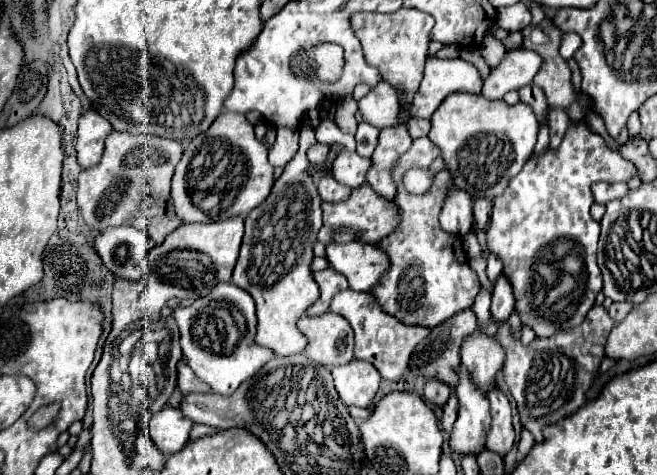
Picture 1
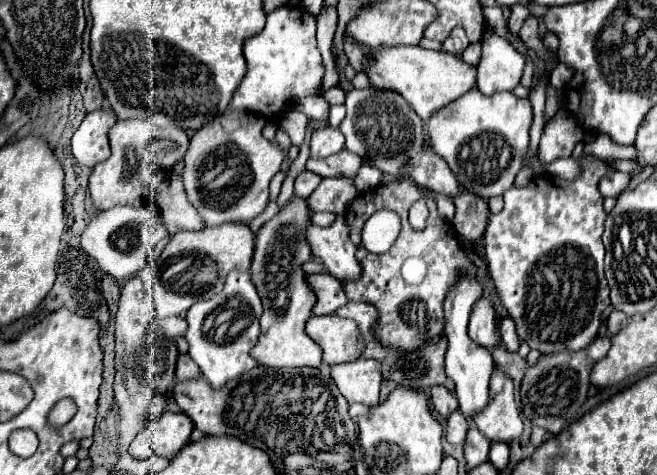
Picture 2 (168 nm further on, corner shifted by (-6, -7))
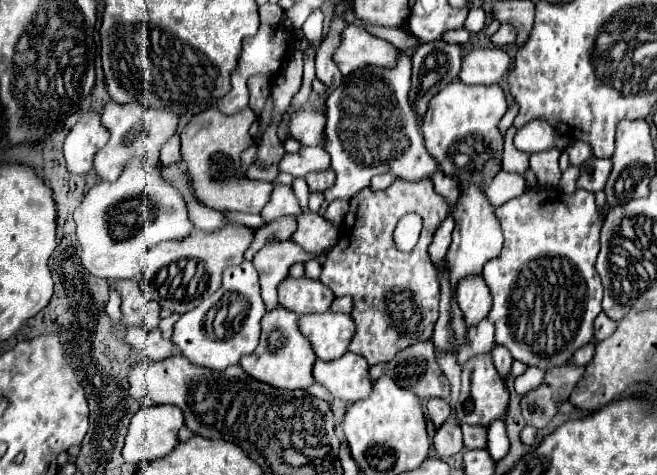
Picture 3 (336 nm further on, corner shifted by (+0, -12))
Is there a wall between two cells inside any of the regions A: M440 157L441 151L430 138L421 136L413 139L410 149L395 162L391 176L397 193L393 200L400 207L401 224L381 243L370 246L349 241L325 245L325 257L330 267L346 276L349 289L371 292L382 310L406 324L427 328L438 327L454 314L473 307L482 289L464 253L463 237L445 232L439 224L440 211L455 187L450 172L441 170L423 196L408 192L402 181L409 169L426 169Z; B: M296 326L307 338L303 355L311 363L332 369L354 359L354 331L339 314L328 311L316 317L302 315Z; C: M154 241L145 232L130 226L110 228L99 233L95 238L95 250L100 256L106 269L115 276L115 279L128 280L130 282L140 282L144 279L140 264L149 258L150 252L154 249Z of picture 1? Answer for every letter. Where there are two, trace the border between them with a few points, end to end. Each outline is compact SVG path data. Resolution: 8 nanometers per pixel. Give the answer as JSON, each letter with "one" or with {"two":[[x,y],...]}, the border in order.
{"A":{"two":[[376,247],[379,247],[387,256],[389,267],[371,291]]},"B":"one","C":"one"}

